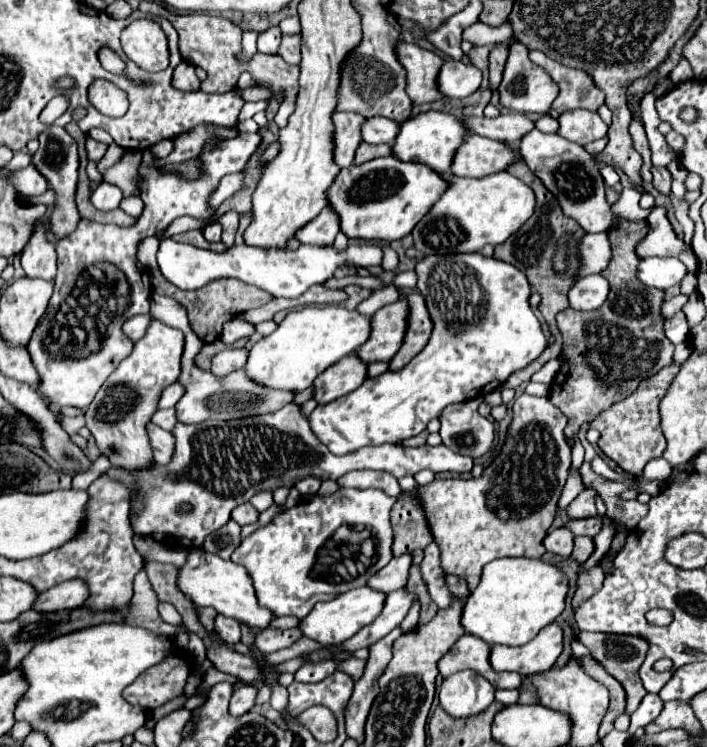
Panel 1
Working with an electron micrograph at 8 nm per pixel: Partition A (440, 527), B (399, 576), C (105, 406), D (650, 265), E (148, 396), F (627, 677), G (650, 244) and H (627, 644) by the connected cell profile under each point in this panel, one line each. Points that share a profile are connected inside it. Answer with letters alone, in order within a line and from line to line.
A
B
C E
D
F H
G

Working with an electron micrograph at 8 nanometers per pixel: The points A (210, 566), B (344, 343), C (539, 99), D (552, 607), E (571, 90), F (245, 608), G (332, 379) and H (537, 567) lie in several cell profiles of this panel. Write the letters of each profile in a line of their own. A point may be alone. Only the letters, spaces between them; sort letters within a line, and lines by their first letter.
A F
B
C
D H
E
G

